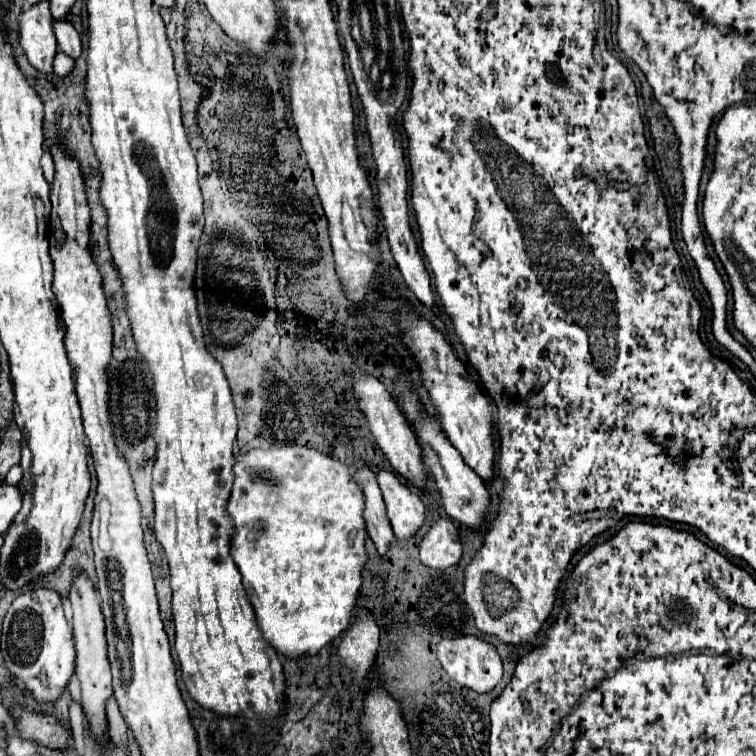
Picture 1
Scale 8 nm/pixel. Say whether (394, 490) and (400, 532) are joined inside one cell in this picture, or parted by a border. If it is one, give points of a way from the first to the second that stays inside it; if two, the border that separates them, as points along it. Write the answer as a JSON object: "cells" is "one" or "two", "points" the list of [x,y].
{"cells":"one","points":[[405,503]]}

